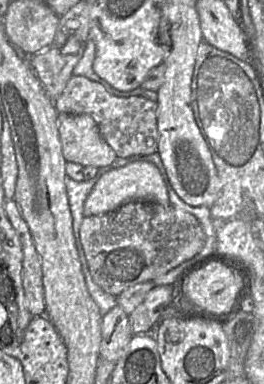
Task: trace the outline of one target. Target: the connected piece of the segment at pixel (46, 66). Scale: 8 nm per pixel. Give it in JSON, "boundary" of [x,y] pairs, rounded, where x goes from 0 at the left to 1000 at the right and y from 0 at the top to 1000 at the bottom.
{"boundary":[[[261,99],[239,120],[186,120],[114,148],[114,169],[178,247],[208,263],[277,198],[273,185],[326,125],[326,107]]]}

